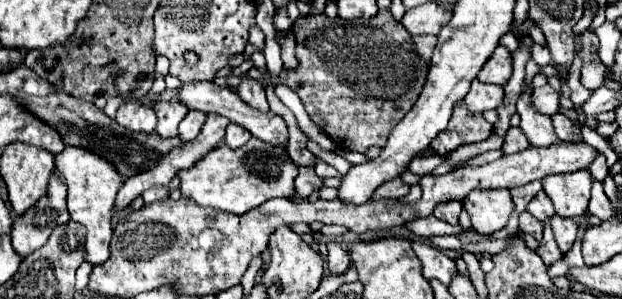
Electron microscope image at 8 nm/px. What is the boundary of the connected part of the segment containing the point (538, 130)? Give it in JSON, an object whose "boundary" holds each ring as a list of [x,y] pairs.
{"boundary":[[[524,86],[524,94],[518,100],[518,114],[522,118],[520,130],[528,138],[530,146],[538,146],[538,148],[542,148],[542,146],[554,146],[554,144],[560,142],[560,138],[554,134],[550,116],[544,116],[544,114],[536,112],[530,106],[530,100],[528,100],[530,92],[532,92],[532,88]]]}

